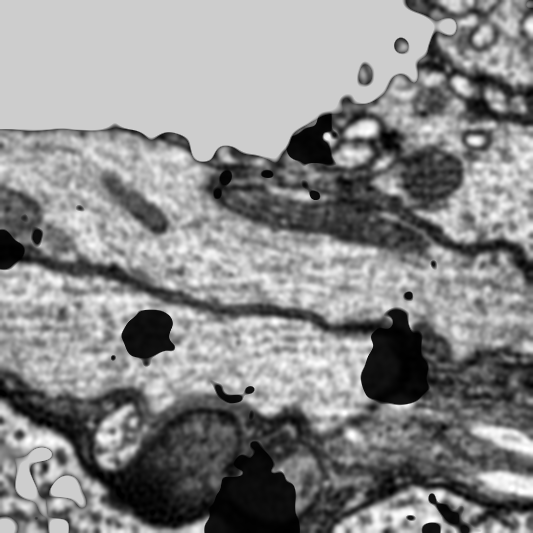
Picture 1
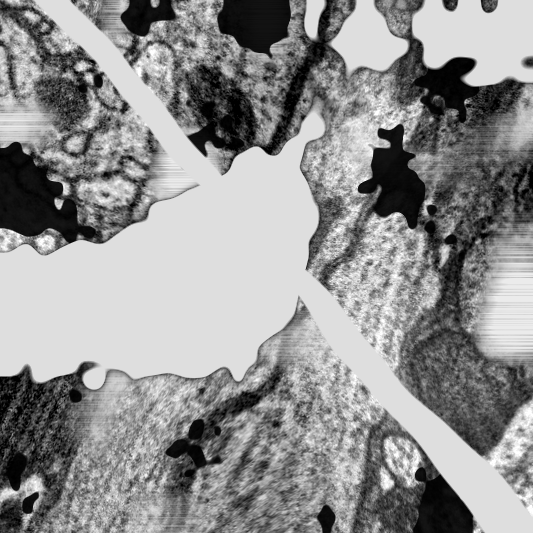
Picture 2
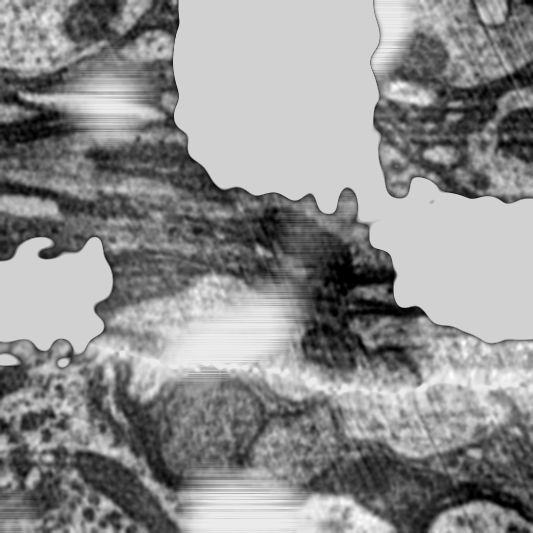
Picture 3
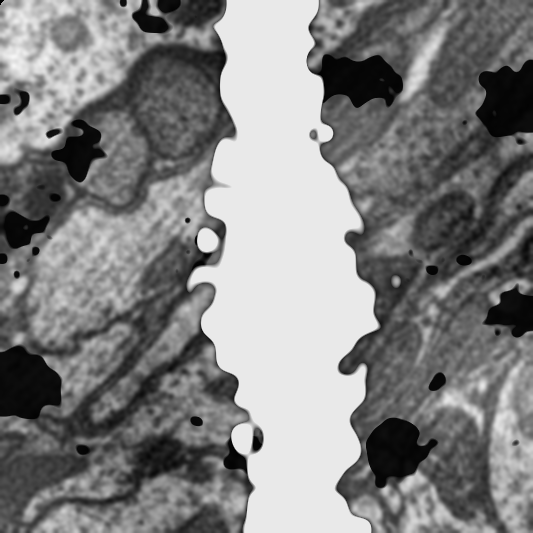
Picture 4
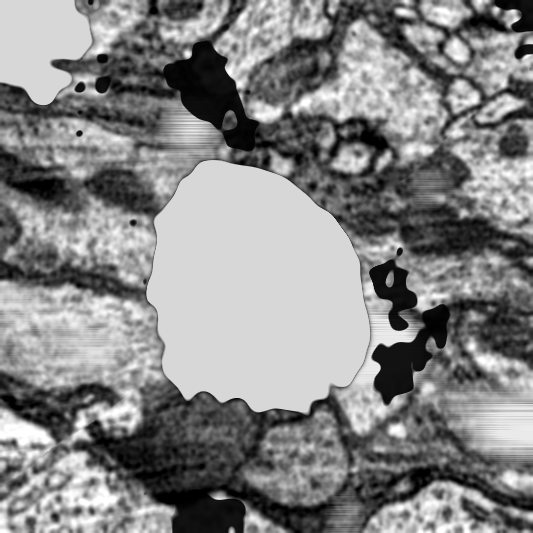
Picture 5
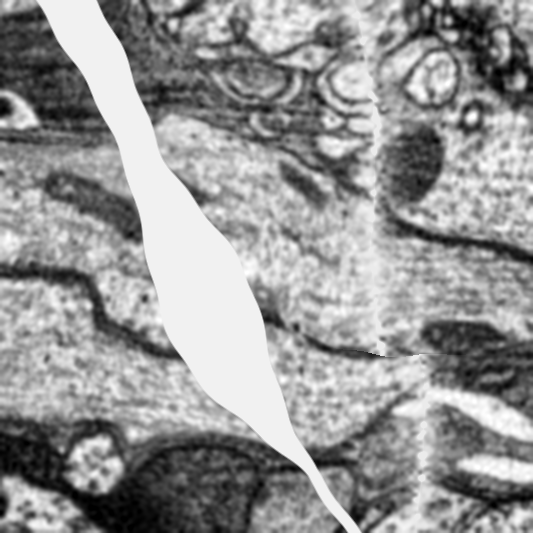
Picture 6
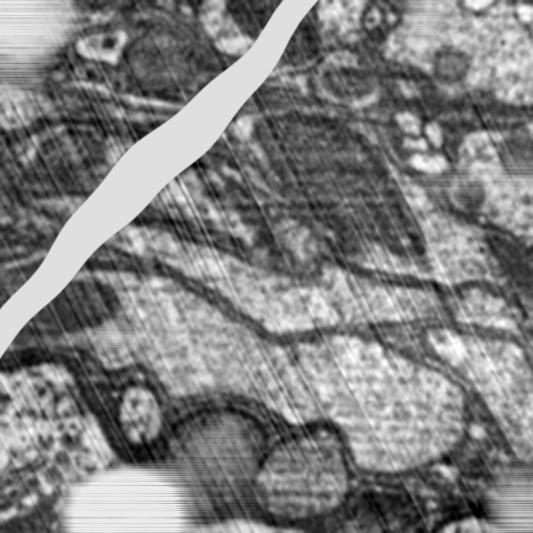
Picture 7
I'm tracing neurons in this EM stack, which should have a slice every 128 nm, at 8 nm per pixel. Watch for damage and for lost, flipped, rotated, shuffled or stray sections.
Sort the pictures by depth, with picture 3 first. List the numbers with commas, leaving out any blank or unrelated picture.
3, 4, 7, 5, 1, 6, 2

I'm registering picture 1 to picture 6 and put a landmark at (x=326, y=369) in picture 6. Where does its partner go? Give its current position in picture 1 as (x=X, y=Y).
(x=300, y=341)

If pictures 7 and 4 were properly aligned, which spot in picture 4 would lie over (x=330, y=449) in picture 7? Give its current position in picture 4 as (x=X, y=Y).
(x=111, y=189)

